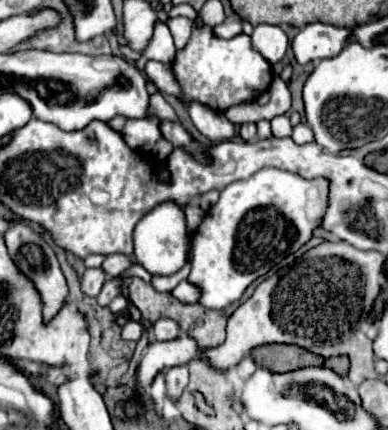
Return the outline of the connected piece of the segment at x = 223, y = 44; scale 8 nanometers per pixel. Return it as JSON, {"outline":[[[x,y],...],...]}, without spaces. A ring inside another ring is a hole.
{"outline":[[[208,25],[204,29],[194,27],[188,45],[176,53],[172,69],[180,85],[184,85],[184,93],[188,93],[186,99],[200,101],[216,111],[256,99],[272,83],[272,67],[258,51],[252,49],[248,35],[242,33],[232,39],[220,39]]]}

